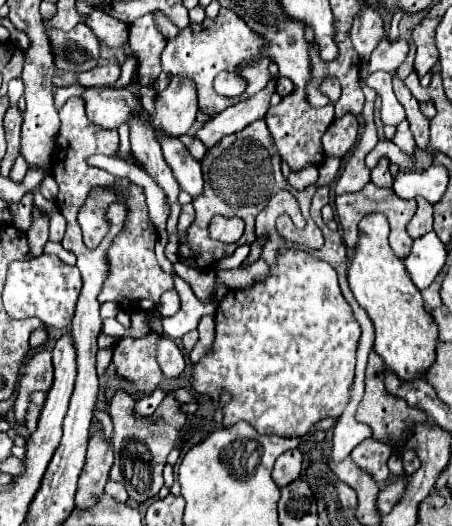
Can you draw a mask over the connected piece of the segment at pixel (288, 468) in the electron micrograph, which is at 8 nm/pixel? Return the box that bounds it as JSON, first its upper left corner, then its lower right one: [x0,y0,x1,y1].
[271,447,303,487]

